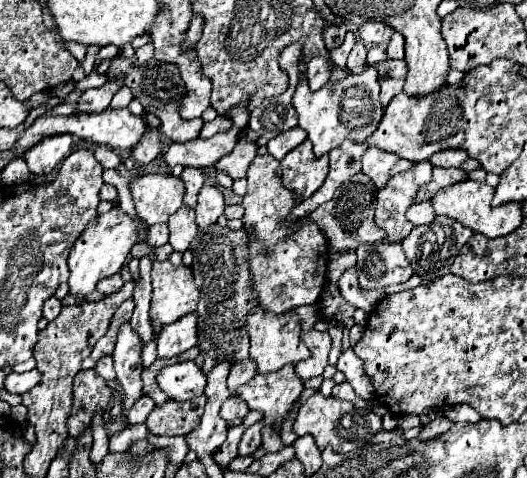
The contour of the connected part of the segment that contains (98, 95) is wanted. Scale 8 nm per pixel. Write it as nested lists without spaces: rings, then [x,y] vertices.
[[[116,77],[112,81],[106,81],[106,85],[100,87],[100,89],[84,91],[84,95],[78,101],[80,111],[84,111],[84,113],[102,113],[104,109],[108,109],[114,93],[118,89],[122,89],[122,85],[124,85],[122,81],[124,81],[124,77]]]

